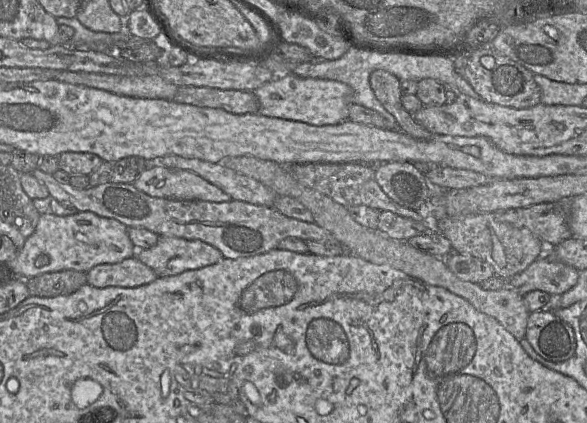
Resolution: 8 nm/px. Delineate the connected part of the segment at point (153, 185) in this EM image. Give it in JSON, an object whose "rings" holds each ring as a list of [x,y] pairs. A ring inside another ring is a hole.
{"rings":[[[162,164],[145,169],[132,184],[153,197],[215,203],[232,200],[230,195],[198,174]]]}

